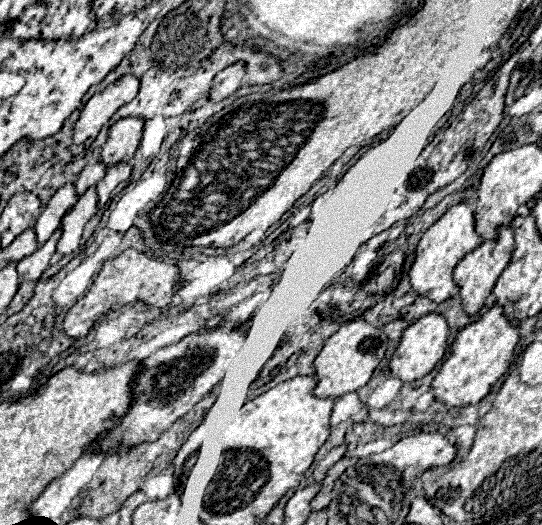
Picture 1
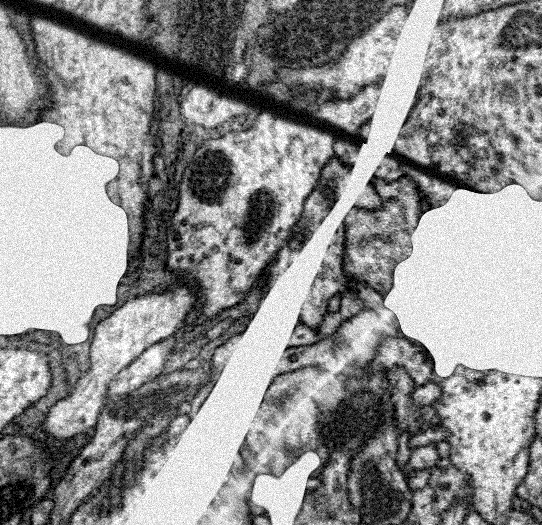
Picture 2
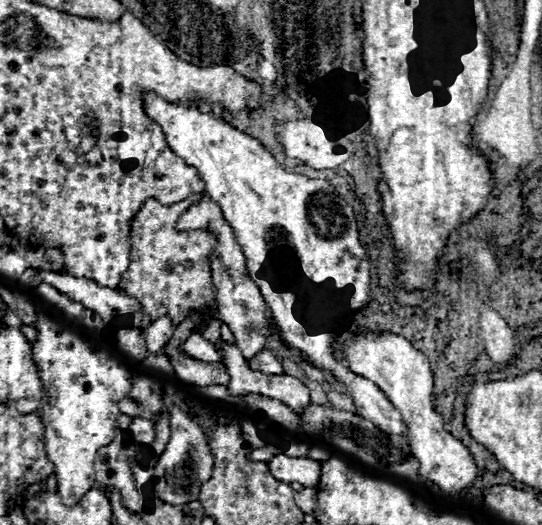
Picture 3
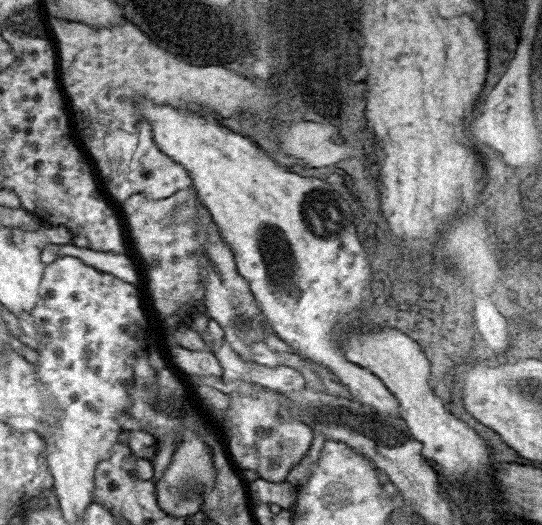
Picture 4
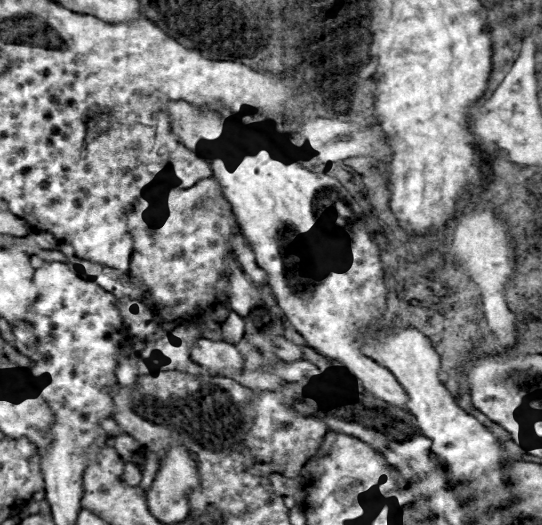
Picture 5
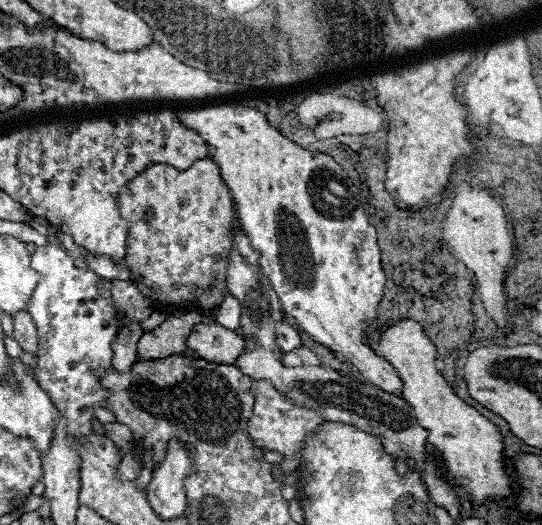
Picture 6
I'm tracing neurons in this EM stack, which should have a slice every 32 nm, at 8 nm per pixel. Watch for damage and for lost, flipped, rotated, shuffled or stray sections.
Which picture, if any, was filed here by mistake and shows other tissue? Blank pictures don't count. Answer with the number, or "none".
1

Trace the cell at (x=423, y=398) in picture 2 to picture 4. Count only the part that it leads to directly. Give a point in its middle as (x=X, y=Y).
(x=144, y=376)

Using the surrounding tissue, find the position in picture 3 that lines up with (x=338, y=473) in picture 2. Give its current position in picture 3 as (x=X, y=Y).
(x=223, y=448)

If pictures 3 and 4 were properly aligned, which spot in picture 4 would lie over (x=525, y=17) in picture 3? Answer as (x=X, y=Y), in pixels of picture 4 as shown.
(x=524, y=14)

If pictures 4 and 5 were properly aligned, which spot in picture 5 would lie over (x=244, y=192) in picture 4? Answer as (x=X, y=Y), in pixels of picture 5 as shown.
(x=259, y=185)

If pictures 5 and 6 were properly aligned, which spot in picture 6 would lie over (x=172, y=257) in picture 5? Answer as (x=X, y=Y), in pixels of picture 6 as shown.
(x=168, y=242)

